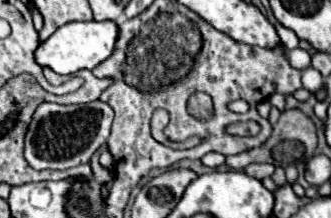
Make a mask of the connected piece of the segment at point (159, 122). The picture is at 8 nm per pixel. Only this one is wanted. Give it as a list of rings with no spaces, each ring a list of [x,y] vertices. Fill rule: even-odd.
[[[155,111],[152,119],[151,119],[151,134],[153,138],[173,149],[189,149],[192,147],[195,147],[196,141],[195,139],[189,139],[188,141],[182,142],[182,143],[176,143],[168,140],[168,138],[165,136],[163,129],[165,128],[165,125],[167,125],[169,122],[169,114],[167,111]]]

